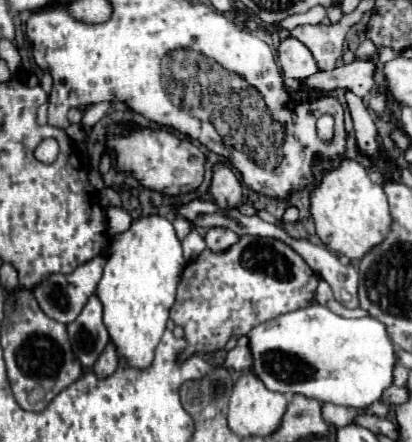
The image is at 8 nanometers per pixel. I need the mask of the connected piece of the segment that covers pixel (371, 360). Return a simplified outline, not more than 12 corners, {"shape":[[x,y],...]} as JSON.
{"shape":[[290,311],[248,333],[270,391],[368,407],[394,381],[374,317]]}

